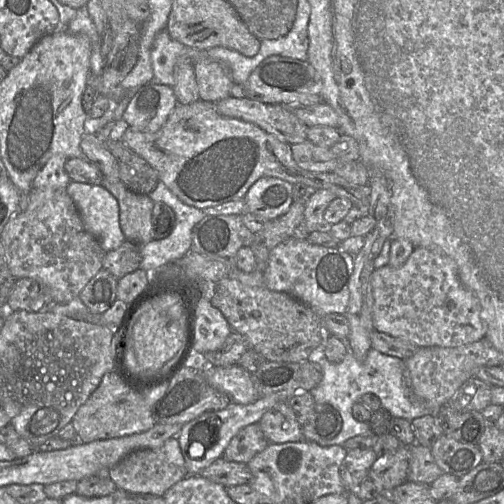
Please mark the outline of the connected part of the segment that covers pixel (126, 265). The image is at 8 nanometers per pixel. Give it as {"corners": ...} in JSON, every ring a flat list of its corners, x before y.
{"corners":[[126,240,119,248,105,254,102,267,121,279,140,269,141,259,140,246]]}

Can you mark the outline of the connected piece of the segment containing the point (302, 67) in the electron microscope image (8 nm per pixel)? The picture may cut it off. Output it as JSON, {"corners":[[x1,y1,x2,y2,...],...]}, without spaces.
{"corners":[[283,56,267,57,242,86,245,92,244,98,264,103,314,105,324,102,321,78,307,60,301,61]]}

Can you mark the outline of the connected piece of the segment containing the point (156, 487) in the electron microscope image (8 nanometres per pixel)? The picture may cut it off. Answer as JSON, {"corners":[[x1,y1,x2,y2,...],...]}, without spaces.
{"corners":[[171,437,159,448,138,449,129,453,107,471,119,490,163,496,168,489,187,476,185,460,177,438]]}

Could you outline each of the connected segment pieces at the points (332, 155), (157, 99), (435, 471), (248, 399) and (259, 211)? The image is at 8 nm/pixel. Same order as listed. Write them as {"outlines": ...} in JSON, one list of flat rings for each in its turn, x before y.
{"outlines":[[[341,134,338,141,329,148,319,147,311,141,292,144,291,152,297,165,311,172,333,172,343,163,359,160,359,146,356,140]],[[150,81,137,89,123,119,130,128,156,132,166,123,176,105,177,99,171,87]],[[414,443,409,447,409,469,407,481,430,485,442,470,436,464,431,449]],[[238,364,232,366,206,366,206,379,215,389,230,396,237,404,250,404,260,398,251,373]],[[274,177,258,179,246,193,247,212,274,220,288,211,293,203,293,184]]]}

